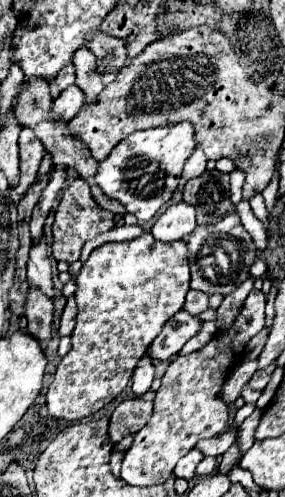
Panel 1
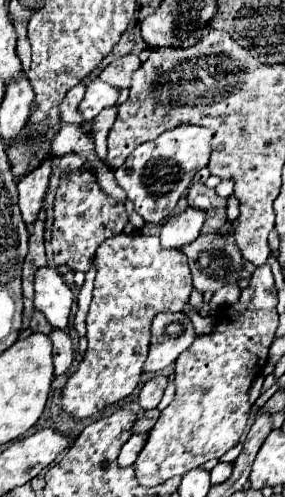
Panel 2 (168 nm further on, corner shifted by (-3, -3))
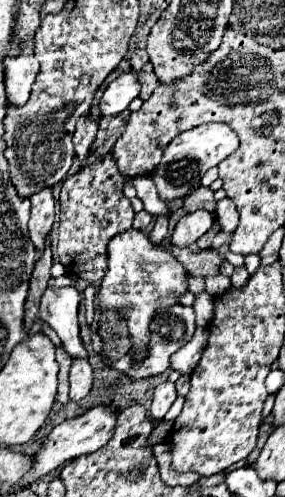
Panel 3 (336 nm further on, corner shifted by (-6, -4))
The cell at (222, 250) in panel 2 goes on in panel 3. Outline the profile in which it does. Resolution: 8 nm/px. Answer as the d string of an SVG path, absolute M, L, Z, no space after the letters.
M191 244L187 248L171 246L171 254L183 264L189 276L213 276L219 274L221 258L217 250L199 250L197 244Z

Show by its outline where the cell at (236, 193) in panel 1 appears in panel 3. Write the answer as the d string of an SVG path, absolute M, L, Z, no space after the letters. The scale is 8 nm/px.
M223 198L217 202L217 212L215 212L215 222L217 228L223 232L233 232L239 224L239 216L237 216L237 208L235 202L229 198Z

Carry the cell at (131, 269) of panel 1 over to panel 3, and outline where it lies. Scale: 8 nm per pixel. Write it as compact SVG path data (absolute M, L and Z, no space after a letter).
M129 228L109 242L109 270L99 286L99 310L129 312L127 326L133 340L133 348L129 350L129 354L133 354L135 360L141 360L147 354L149 322L155 316L155 310L161 306L177 304L183 292L187 292L185 268L175 262L167 248L153 246L141 230Z

